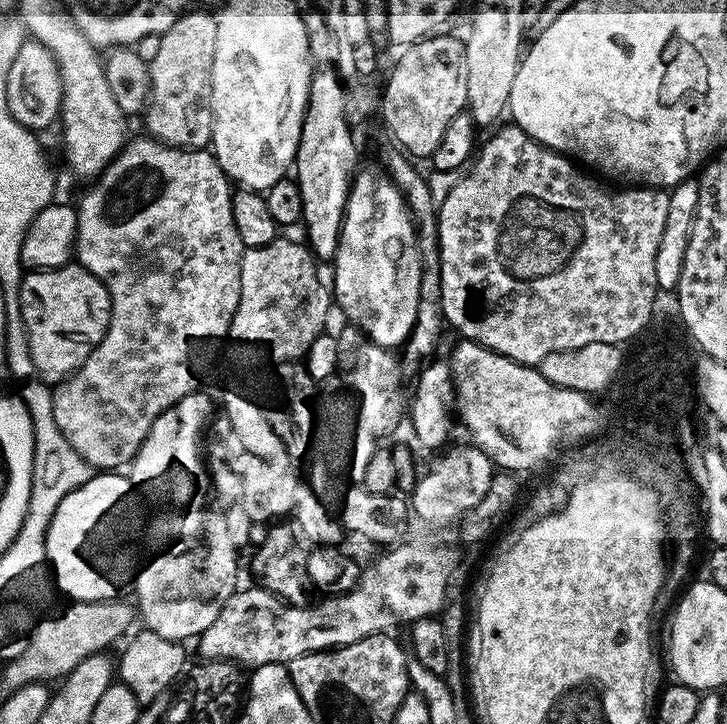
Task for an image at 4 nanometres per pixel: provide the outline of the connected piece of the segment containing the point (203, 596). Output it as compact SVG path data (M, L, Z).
M192 506L181 510L168 510L172 512L164 512L153 518L149 528L146 542L148 544L148 550L150 556L141 568L137 578L135 575L134 584L136 580L136 608L140 617L144 622L143 627L154 634L161 635L162 638L170 638L171 641L186 642L187 639L192 637L199 637L203 633L207 626L210 626L214 622L214 619L218 618L218 613L222 610L222 606L230 599L235 591L237 591L238 582L238 555L239 551L236 544L231 541L230 530L227 529L226 520L221 511L204 510L200 508L202 506Z

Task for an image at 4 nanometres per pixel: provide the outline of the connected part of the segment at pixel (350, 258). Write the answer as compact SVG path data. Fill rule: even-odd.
M361 167L352 178L352 189L344 211L344 224L340 227L340 243L336 247L340 273L333 278L331 287L334 289L335 307L344 311L344 316L348 319L345 321L349 325L365 332L374 342L378 342L378 346L396 350L407 342L408 335L414 330L423 266L417 227L408 204L391 178L379 167L376 168Z

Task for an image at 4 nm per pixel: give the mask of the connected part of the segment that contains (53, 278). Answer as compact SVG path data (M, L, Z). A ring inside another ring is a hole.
M69 262L50 270L28 270L20 282L20 309L36 377L49 386L61 384L102 342L108 329L112 303L106 286L94 274Z

